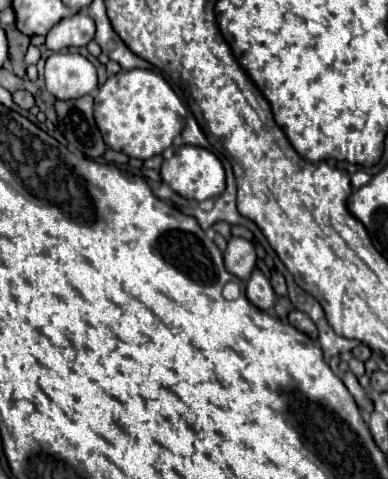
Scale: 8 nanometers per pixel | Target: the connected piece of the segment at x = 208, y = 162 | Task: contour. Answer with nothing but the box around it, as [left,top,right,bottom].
[160,146,226,200]

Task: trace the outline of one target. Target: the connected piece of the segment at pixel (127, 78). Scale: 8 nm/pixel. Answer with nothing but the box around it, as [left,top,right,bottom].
[94,70,186,160]

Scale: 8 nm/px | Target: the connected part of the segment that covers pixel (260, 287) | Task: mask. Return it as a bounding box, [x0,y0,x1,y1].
[246,268,276,310]

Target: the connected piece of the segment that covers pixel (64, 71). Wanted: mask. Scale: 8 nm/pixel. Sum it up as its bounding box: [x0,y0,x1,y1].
[44,52,98,100]

